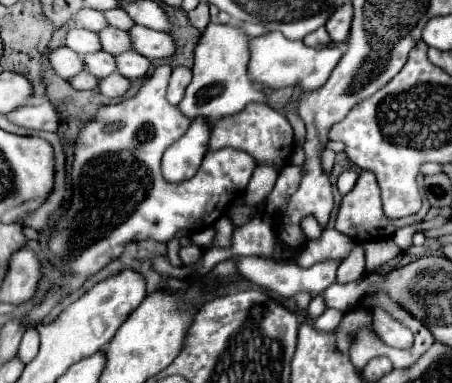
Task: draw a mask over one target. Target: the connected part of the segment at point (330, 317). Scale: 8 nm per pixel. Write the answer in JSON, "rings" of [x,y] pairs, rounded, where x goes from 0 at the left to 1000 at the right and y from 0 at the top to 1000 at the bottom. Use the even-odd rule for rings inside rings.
{"rings":[[[726,804],[712,825],[704,825],[704,830],[699,830],[695,851],[699,851],[704,862],[712,862],[712,867],[739,862],[739,856],[752,846],[757,825],[761,825],[761,815],[748,815],[748,809],[739,809],[739,804]]]}

